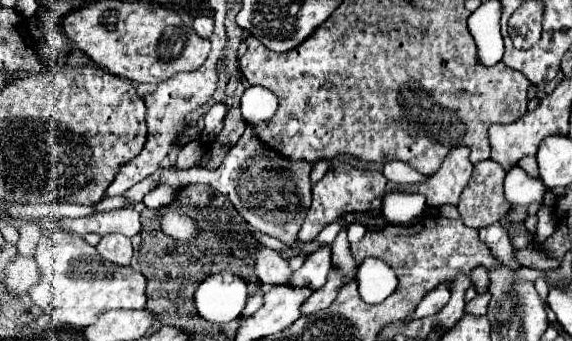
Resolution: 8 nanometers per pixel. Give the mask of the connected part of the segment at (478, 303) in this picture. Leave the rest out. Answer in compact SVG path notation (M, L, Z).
M478 294L474 300L470 300L470 304L466 304L466 314L474 314L474 316L484 316L486 308L488 308L488 300L490 294Z

